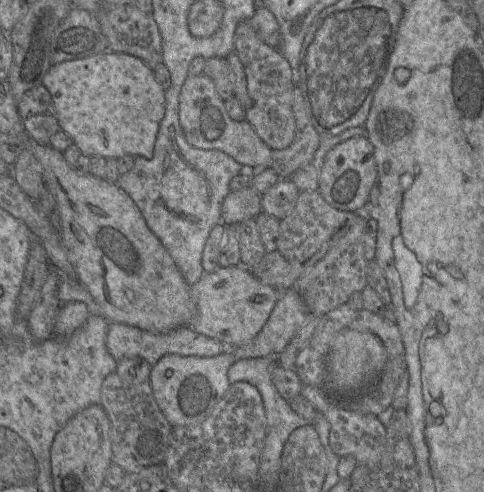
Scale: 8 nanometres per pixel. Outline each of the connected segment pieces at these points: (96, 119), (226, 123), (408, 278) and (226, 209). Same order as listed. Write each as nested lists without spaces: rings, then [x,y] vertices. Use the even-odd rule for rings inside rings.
[[[105,51],[94,56],[64,61],[51,66],[42,84],[52,96],[58,122],[87,157],[120,159],[127,155],[154,157],[160,124],[166,115],[166,90],[157,82],[154,70],[138,57]]]
[[[207,75],[188,76],[179,97],[179,120],[188,144],[205,150],[220,150],[242,165],[251,167],[269,166],[272,149],[259,137],[247,121],[231,119],[225,101],[216,90],[213,80]]]
[[[400,235],[392,241],[395,267],[400,275],[404,305],[411,309],[416,304],[423,280],[423,271],[414,252],[409,250]]]
[[[251,187],[230,191],[221,206],[221,222],[235,225],[249,218],[256,218],[262,212],[262,195]]]

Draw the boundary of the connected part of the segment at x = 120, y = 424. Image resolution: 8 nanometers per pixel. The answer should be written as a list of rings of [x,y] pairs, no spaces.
[[[117,372],[103,381],[100,404],[111,423],[112,460],[127,473],[138,473],[165,463],[170,447],[172,425],[161,411],[150,381],[140,384],[124,382]]]

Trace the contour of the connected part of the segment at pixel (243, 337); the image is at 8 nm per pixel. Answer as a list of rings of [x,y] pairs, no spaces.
[[[242,264],[220,266],[214,272],[205,272],[196,284],[191,285],[191,290],[197,316],[190,327],[223,344],[236,347],[246,345],[258,335],[279,298],[277,289],[263,284]]]

